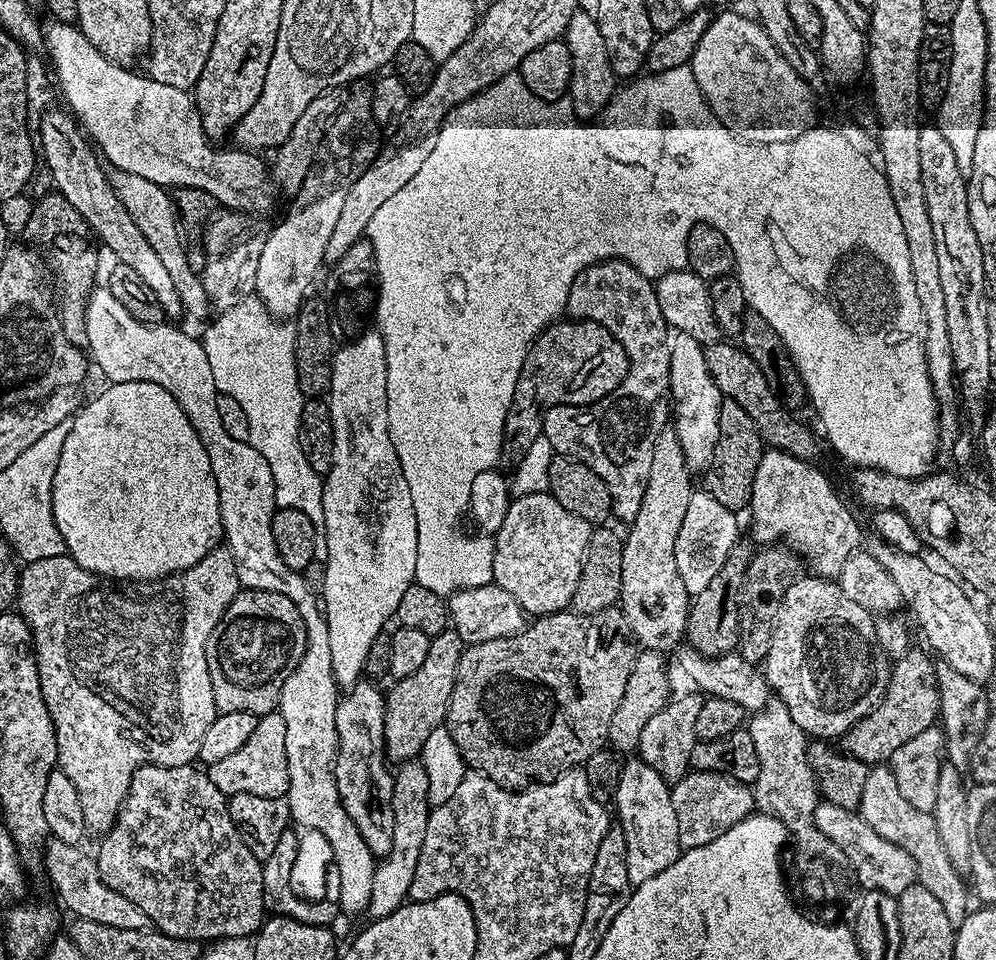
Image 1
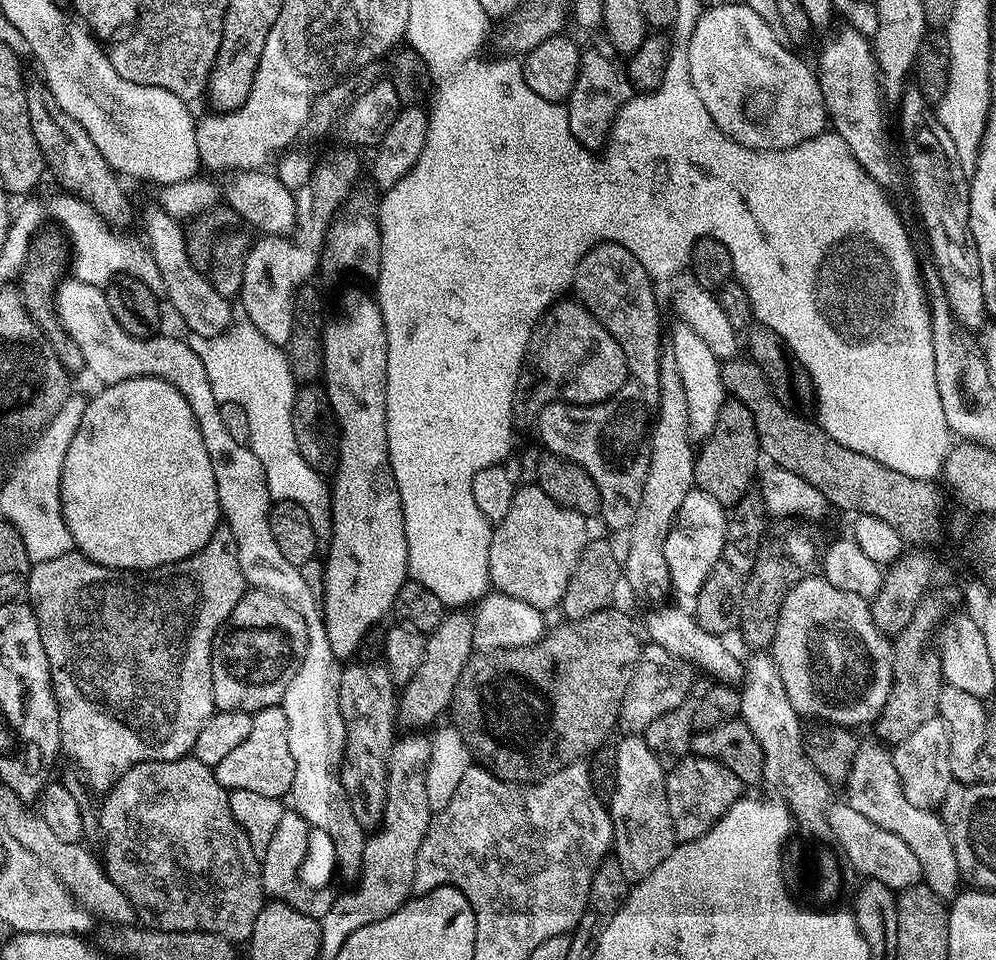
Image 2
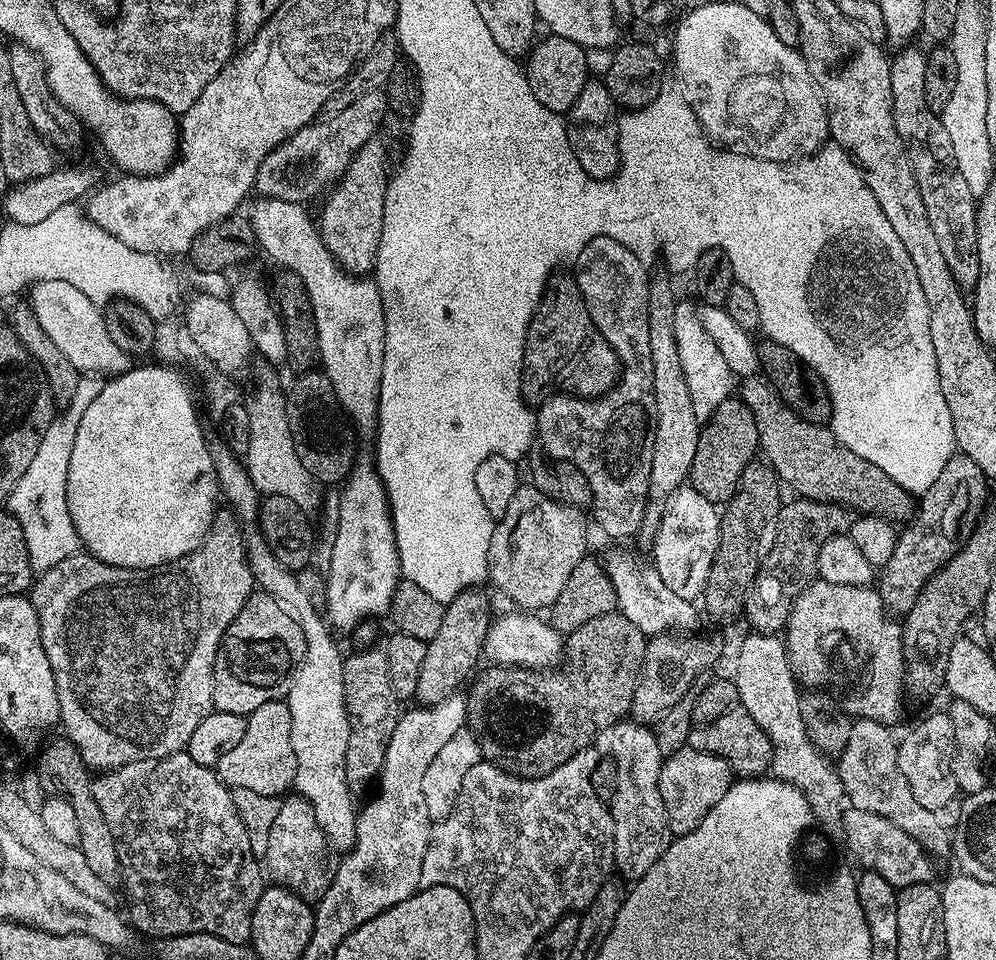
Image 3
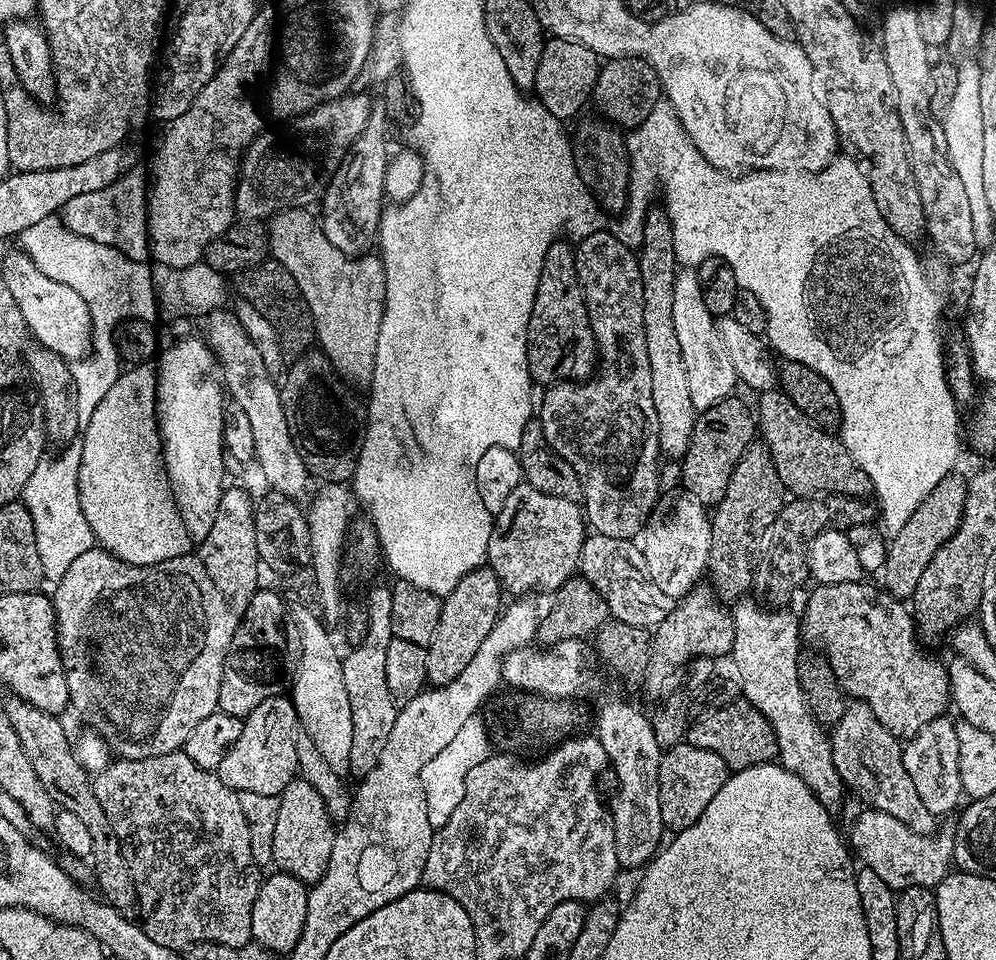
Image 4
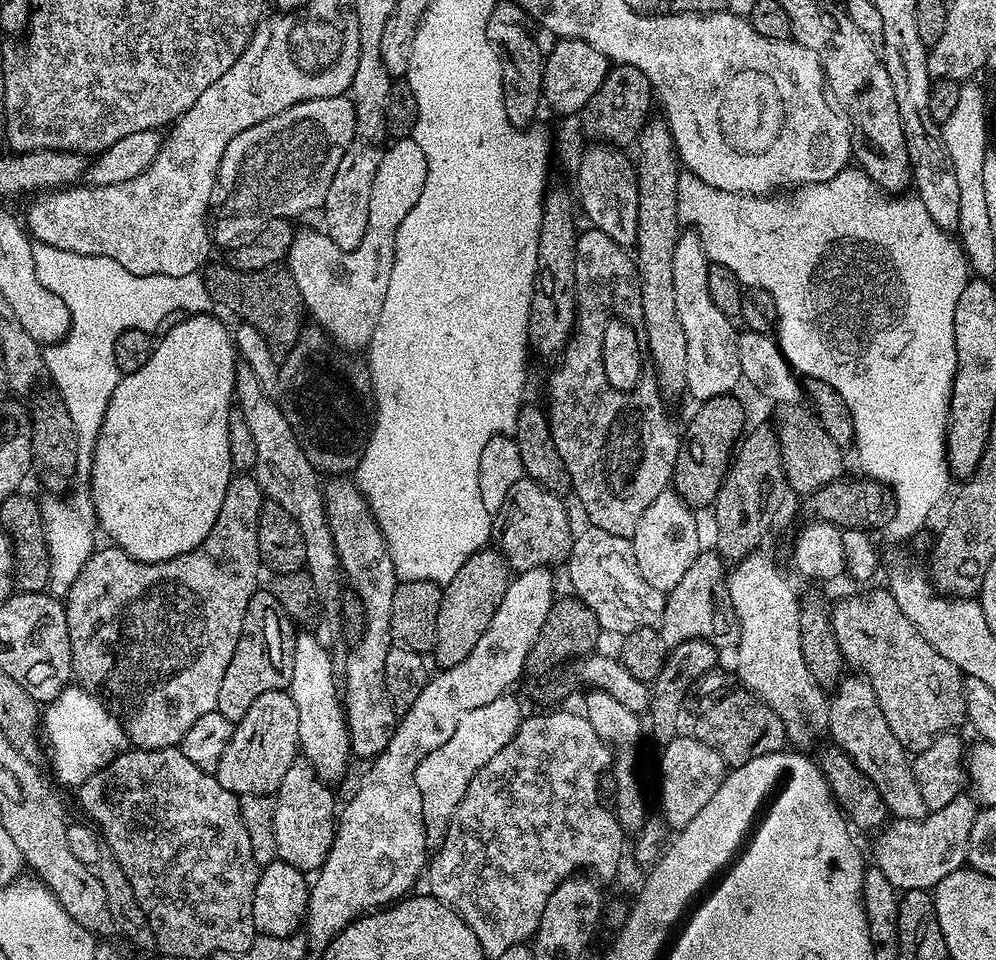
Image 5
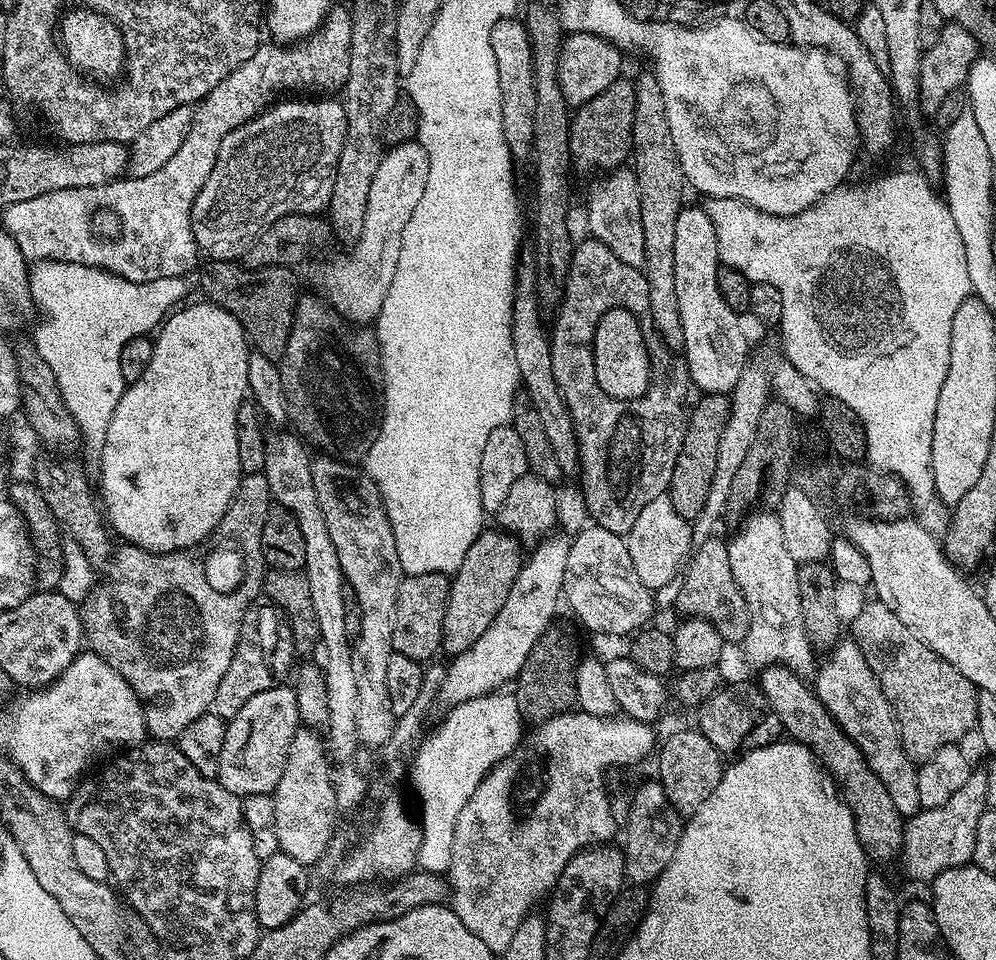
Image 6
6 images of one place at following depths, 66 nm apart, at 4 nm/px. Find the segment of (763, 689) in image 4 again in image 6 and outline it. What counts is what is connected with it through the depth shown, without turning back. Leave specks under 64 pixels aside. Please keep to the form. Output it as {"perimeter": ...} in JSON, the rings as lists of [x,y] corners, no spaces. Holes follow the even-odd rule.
{"perimeter":[[[760,510],[756,512],[740,528],[736,537],[728,540],[728,553],[730,554],[730,568],[734,570],[734,580],[742,590],[748,607],[750,626],[742,645],[744,656],[752,664],[757,664],[757,669],[763,670],[769,664],[782,663],[798,675],[808,678],[817,669],[817,660],[812,658],[814,645],[808,639],[806,626],[802,622],[802,602],[798,598],[798,565],[790,553],[786,551],[786,541],[782,539],[782,522],[776,517],[775,511]]]}

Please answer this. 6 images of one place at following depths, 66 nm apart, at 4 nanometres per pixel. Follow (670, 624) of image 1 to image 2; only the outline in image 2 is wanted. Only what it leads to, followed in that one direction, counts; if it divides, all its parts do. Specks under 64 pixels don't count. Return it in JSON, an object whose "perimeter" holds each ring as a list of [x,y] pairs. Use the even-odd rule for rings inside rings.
{"perimeter":[[[671,350],[661,351],[660,373],[658,374],[658,414],[650,442],[650,466],[646,474],[646,486],[642,486],[642,502],[638,502],[638,514],[626,530],[628,553],[622,556],[622,576],[632,588],[669,587],[668,567],[664,547],[666,534],[676,521],[682,498],[696,483],[694,466],[696,452],[694,437],[689,432],[690,416],[686,414],[686,390],[682,387],[682,378],[678,375],[678,362]]]}

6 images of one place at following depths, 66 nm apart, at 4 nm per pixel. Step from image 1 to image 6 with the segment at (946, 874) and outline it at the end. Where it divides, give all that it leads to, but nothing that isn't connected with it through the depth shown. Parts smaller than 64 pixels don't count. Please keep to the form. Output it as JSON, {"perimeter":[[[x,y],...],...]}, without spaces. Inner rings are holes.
{"perimeter":[[[851,638],[838,639],[827,656],[828,661],[821,663],[814,673],[816,696],[826,706],[826,710],[830,710],[834,722],[838,722],[854,746],[862,750],[870,770],[882,778],[882,786],[890,790],[890,798],[894,798],[894,806],[898,806],[900,815],[905,818],[913,816],[921,811],[917,765],[902,746],[900,724],[896,721],[882,686],[876,681],[874,670],[870,670],[862,650]]]}

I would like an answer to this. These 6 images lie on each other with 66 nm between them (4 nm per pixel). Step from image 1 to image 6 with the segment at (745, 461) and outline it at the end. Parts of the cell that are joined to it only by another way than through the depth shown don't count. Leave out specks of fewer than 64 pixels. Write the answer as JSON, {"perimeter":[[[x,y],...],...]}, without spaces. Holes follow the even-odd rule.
{"perimeter":[[[710,392],[699,397],[696,405],[691,405],[684,425],[682,450],[678,450],[678,462],[674,462],[674,474],[668,483],[667,496],[674,502],[674,510],[682,514],[689,522],[695,521],[702,506],[706,506],[706,494],[710,494],[710,482],[714,479],[714,466],[718,463],[718,444],[722,442],[722,432],[726,430],[726,422],[730,418],[731,399],[719,392]]]}

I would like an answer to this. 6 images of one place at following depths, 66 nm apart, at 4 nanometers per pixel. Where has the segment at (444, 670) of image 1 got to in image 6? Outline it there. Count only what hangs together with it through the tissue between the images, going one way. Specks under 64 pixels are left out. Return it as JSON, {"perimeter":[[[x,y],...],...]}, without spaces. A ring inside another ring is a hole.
{"perimeter":[[[493,526],[478,534],[466,550],[466,558],[462,558],[462,566],[451,577],[448,585],[448,601],[446,602],[446,618],[444,619],[443,651],[449,657],[462,654],[490,630],[490,622],[498,618],[498,610],[506,603],[510,594],[510,586],[514,586],[514,578],[518,578],[522,563],[522,545],[511,532]]]}

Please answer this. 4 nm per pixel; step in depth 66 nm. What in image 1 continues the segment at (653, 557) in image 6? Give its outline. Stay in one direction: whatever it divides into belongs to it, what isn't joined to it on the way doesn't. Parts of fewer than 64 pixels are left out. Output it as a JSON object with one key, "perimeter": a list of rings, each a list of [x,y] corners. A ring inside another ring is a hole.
{"perimeter":[[[703,490],[693,491],[690,506],[686,506],[686,515],[674,541],[674,562],[678,564],[678,574],[682,576],[682,586],[686,586],[689,597],[702,594],[714,574],[722,570],[726,558],[737,547],[740,536],[740,524],[737,513],[730,511],[722,502],[710,498]]]}

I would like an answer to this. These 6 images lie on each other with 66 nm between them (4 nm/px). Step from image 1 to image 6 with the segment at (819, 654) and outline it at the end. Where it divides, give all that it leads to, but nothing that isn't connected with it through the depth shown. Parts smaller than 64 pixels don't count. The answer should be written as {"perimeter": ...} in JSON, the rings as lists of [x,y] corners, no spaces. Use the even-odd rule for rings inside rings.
{"perimeter":[[[879,602],[871,603],[853,618],[851,639],[862,650],[894,710],[906,754],[913,762],[929,760],[942,746],[959,745],[960,739],[975,729],[978,689],[958,674],[946,658],[930,650],[905,624],[898,622],[894,610]]]}

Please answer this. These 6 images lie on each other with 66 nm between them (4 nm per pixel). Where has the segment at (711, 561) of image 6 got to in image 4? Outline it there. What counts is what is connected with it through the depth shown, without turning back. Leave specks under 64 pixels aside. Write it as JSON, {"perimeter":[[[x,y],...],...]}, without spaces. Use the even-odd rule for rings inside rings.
{"perimeter":[[[697,583],[685,596],[675,601],[670,614],[662,618],[651,633],[650,662],[648,672],[642,681],[645,694],[663,697],[669,691],[668,683],[675,678],[676,671],[691,656],[727,657],[734,646],[735,629],[731,611],[716,597],[716,591],[712,589],[711,583]]]}

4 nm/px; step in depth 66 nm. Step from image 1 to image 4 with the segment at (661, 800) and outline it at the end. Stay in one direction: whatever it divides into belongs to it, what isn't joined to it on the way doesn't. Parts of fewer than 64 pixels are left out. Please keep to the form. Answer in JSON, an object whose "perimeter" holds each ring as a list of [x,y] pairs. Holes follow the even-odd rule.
{"perimeter":[[[610,702],[601,708],[596,720],[594,734],[602,742],[610,766],[618,774],[618,788],[614,792],[616,801],[610,804],[618,862],[621,869],[624,870],[628,870],[628,868],[643,869],[648,861],[660,851],[662,841],[666,836],[666,829],[662,822],[662,810],[658,802],[658,766],[660,765],[662,749],[654,736],[654,726],[649,715],[646,716],[634,705],[626,702]]]}

